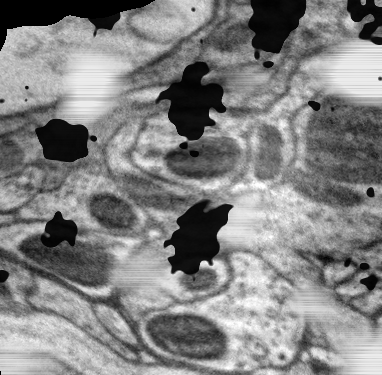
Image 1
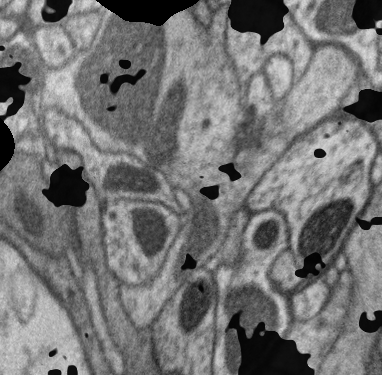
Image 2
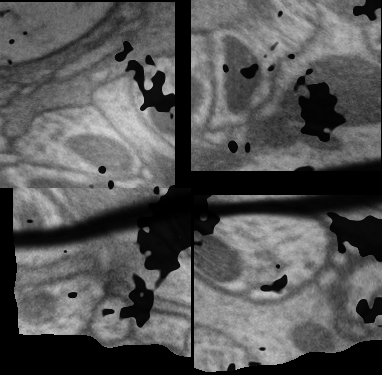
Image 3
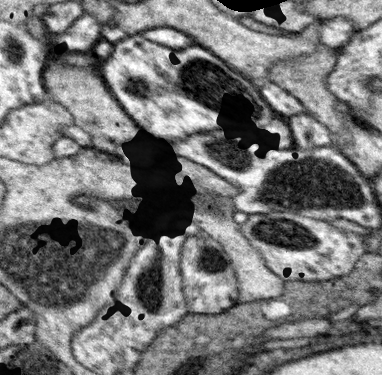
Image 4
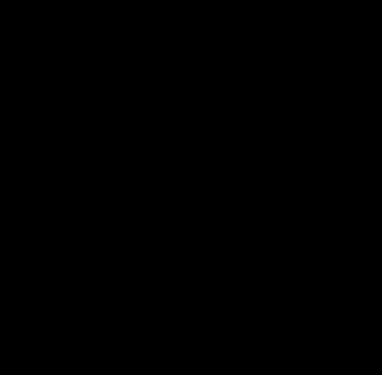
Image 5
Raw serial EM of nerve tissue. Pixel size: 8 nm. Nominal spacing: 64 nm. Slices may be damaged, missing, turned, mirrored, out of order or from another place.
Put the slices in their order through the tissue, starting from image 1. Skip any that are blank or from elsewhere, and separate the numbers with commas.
1, 2, 3, 4

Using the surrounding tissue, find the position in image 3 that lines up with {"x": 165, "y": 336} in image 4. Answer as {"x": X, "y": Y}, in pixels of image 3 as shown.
{"x": 216, "y": 14}

